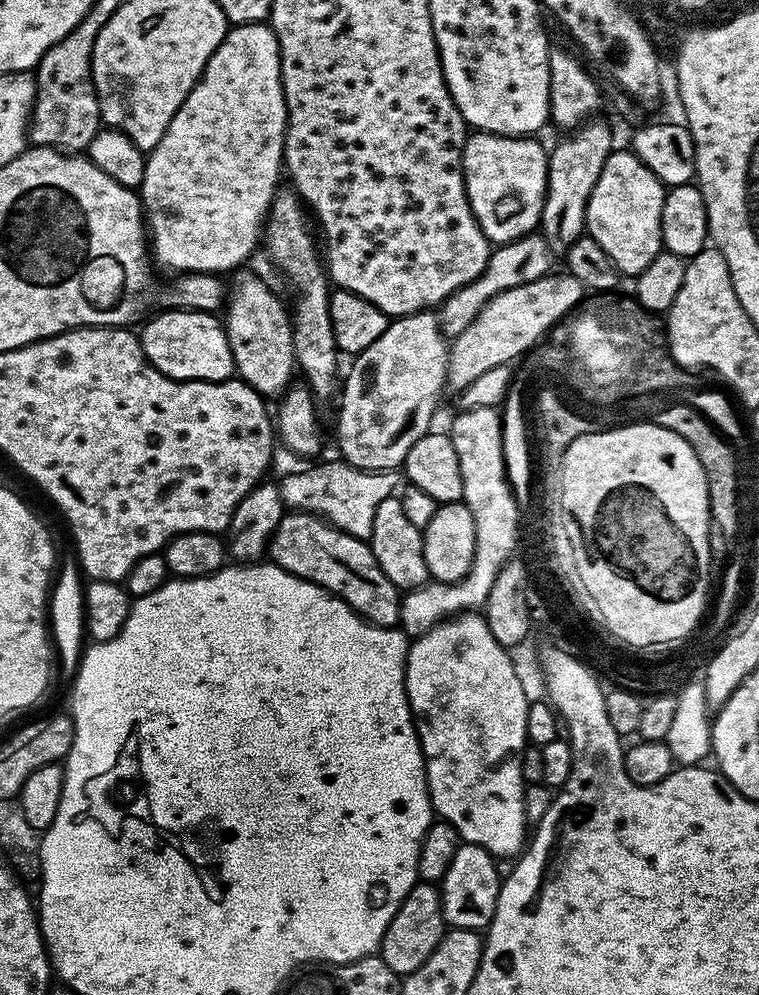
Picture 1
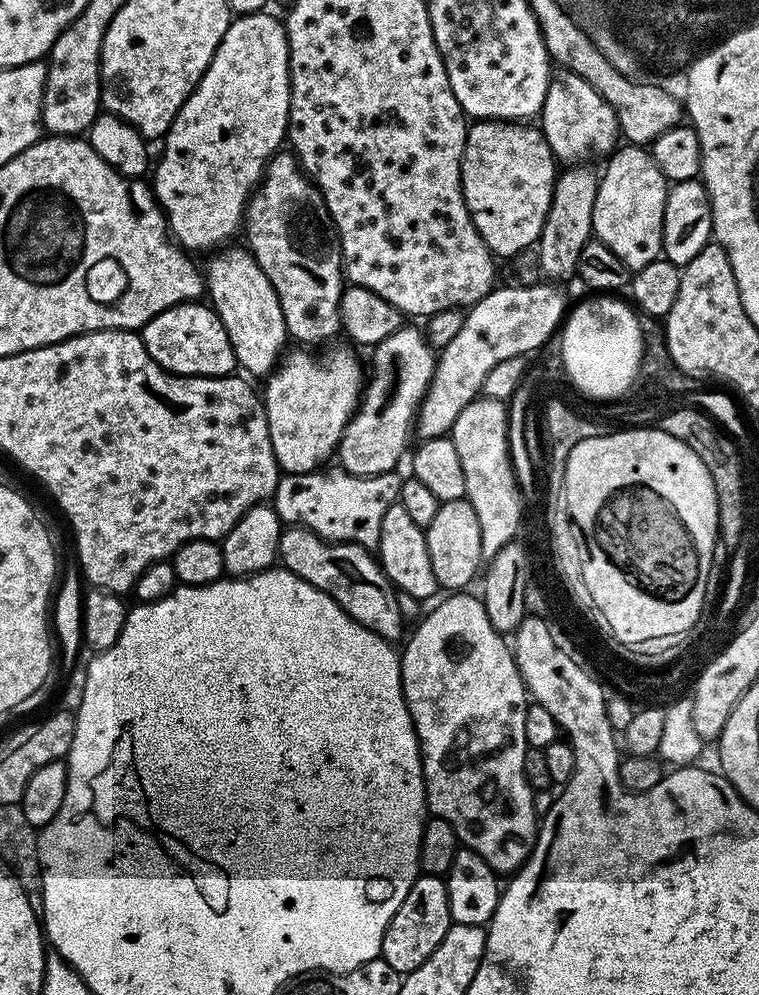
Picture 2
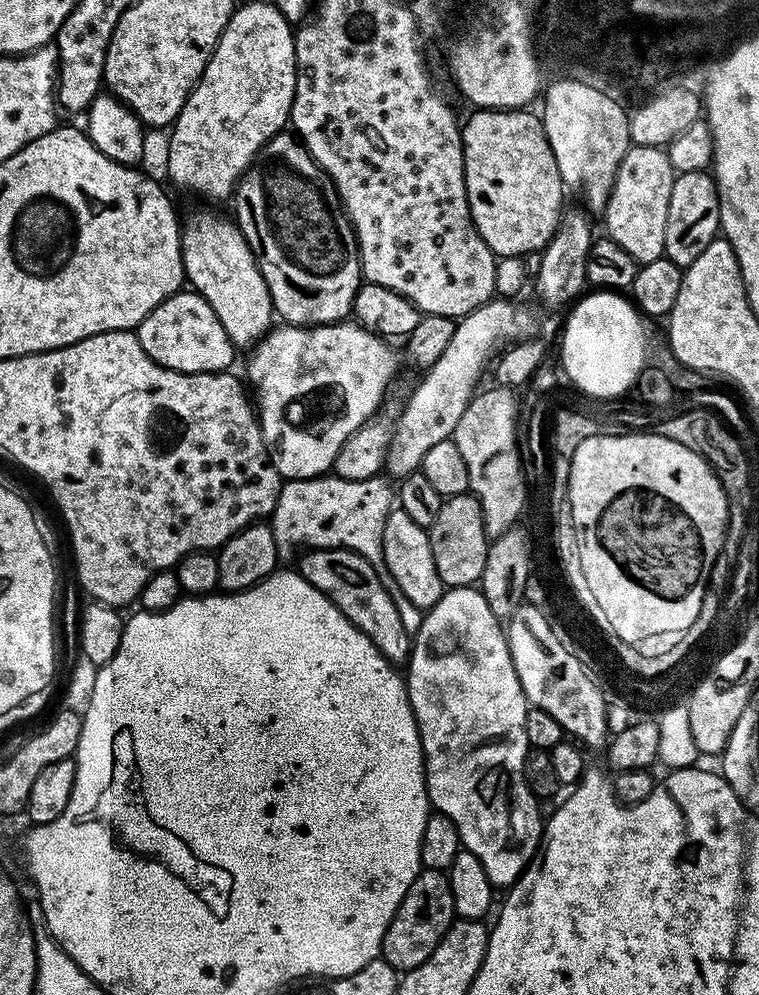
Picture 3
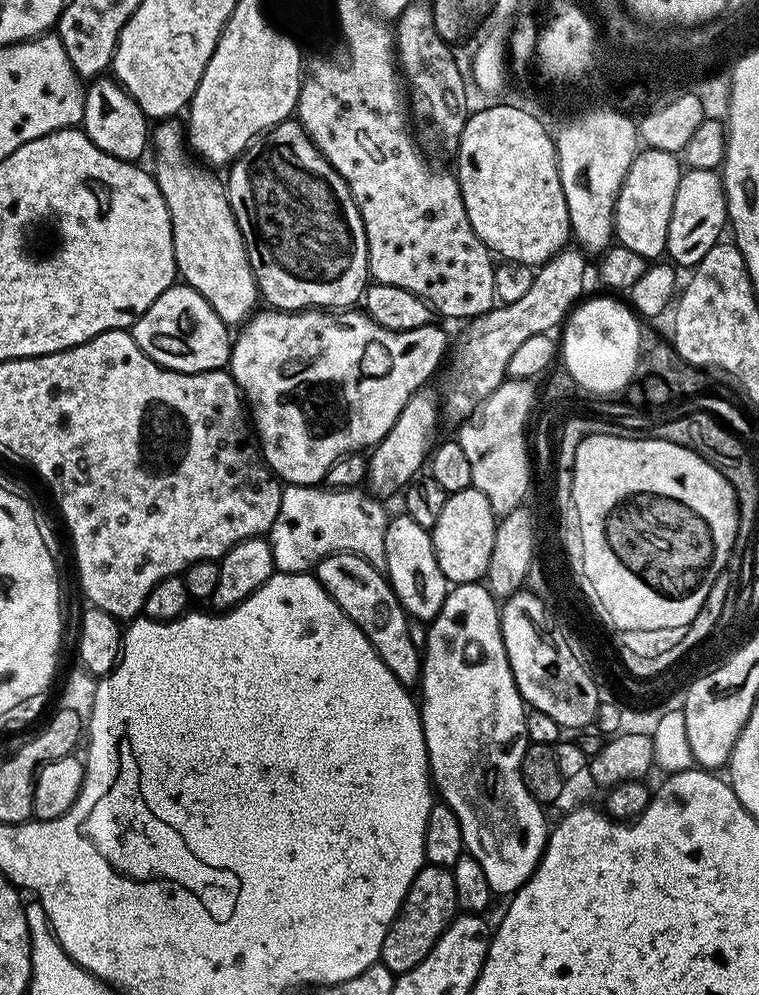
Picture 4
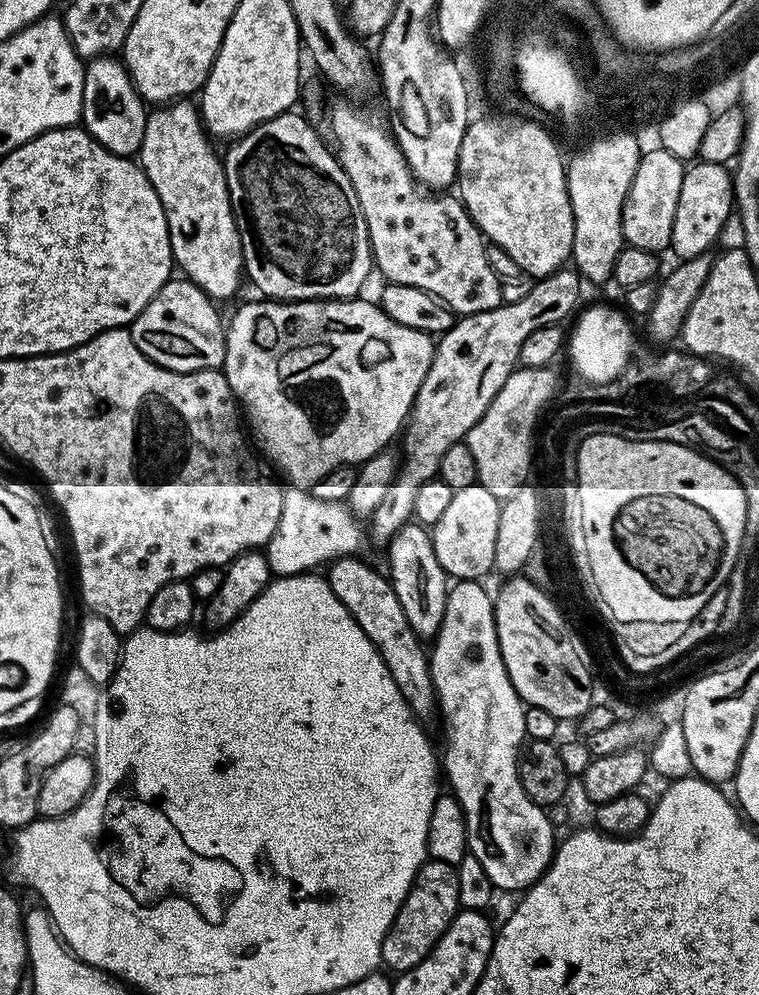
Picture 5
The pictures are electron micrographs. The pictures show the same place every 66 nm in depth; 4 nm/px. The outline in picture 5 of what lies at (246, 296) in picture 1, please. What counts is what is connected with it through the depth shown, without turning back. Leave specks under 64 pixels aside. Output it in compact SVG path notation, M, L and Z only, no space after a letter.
M169 102L148 112L146 134L142 134L138 163L166 210L175 267L179 271L181 268L184 271L181 273L197 284L213 301L221 302L220 300L230 299L240 288L240 276L242 280L245 275L244 255L240 245L240 231L232 213L232 203L226 186L223 159L218 152L216 156L212 149L213 141L206 131L197 105L188 103L192 102Z

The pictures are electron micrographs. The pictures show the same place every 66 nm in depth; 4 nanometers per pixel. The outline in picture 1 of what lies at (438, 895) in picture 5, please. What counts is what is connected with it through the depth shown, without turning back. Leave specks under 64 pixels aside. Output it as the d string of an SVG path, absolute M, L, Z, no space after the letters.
M417 882L413 884L406 898L400 903L400 909L388 923L384 937L380 940L378 955L386 962L386 966L390 966L390 970L396 973L397 977L409 976L411 972L418 970L418 966L427 962L430 954L434 954L445 931L439 887L432 882Z

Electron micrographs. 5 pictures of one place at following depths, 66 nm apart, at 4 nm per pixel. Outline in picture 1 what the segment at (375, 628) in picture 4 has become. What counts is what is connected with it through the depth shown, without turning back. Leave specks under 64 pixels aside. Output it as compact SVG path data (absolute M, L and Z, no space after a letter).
M285 511L282 522L278 522L276 533L272 536L270 560L282 570L309 580L311 584L326 589L339 600L345 600L368 623L376 624L380 628L395 628L399 625L401 593L394 586L394 582L390 582L390 578L382 574L382 566L378 566L378 558L374 558L371 543L344 533L328 523L323 516L312 512Z

